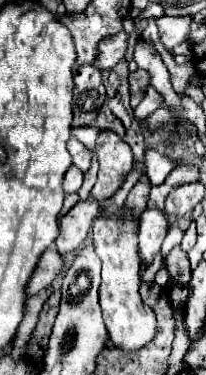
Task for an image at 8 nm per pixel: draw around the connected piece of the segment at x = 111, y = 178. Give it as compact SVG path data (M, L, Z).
M100 131L94 151L100 169L92 197L102 203L120 189L126 175L134 167L134 157L130 145L124 143L114 131Z

